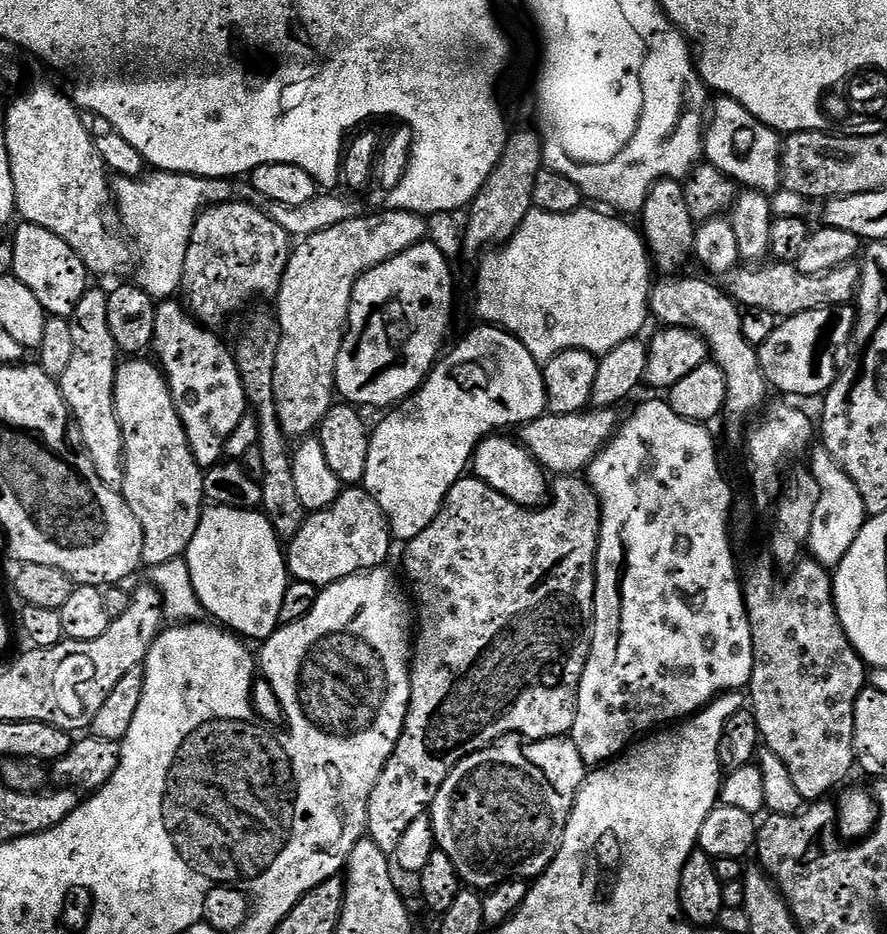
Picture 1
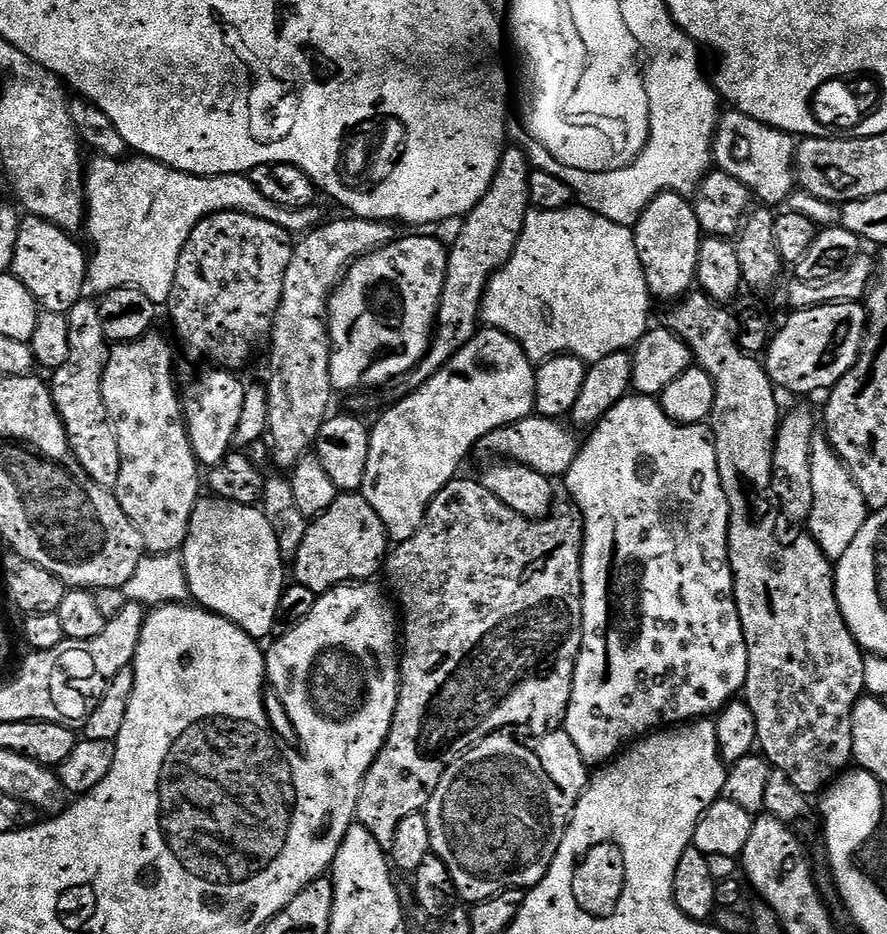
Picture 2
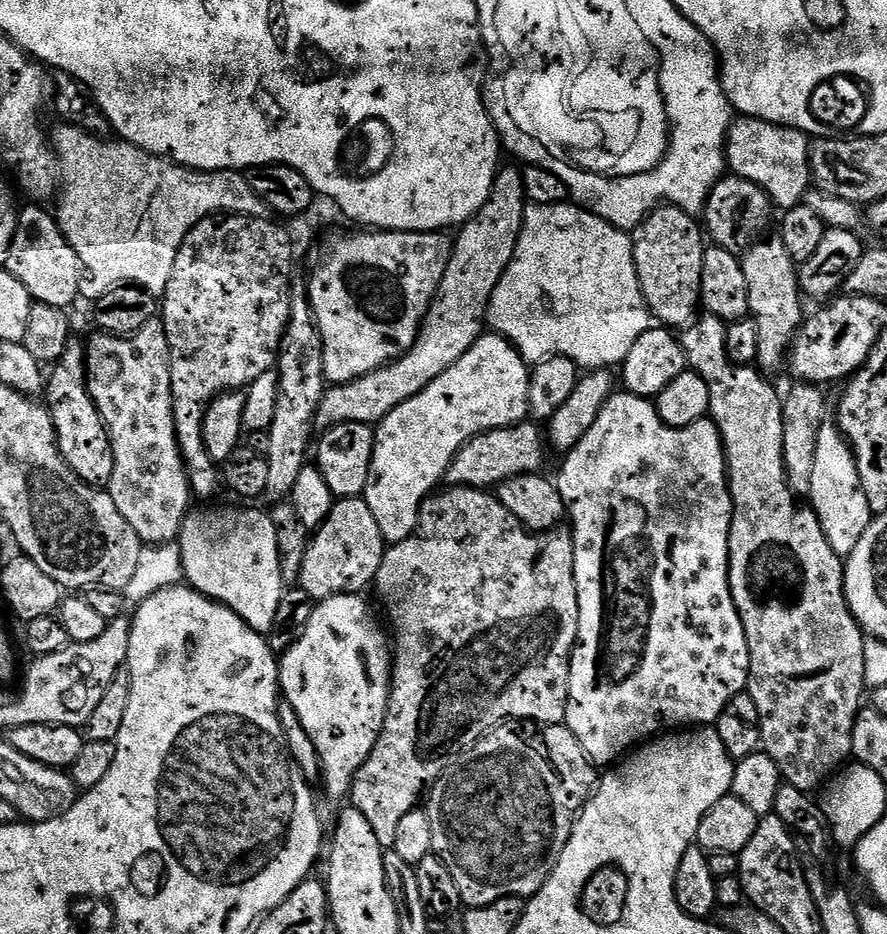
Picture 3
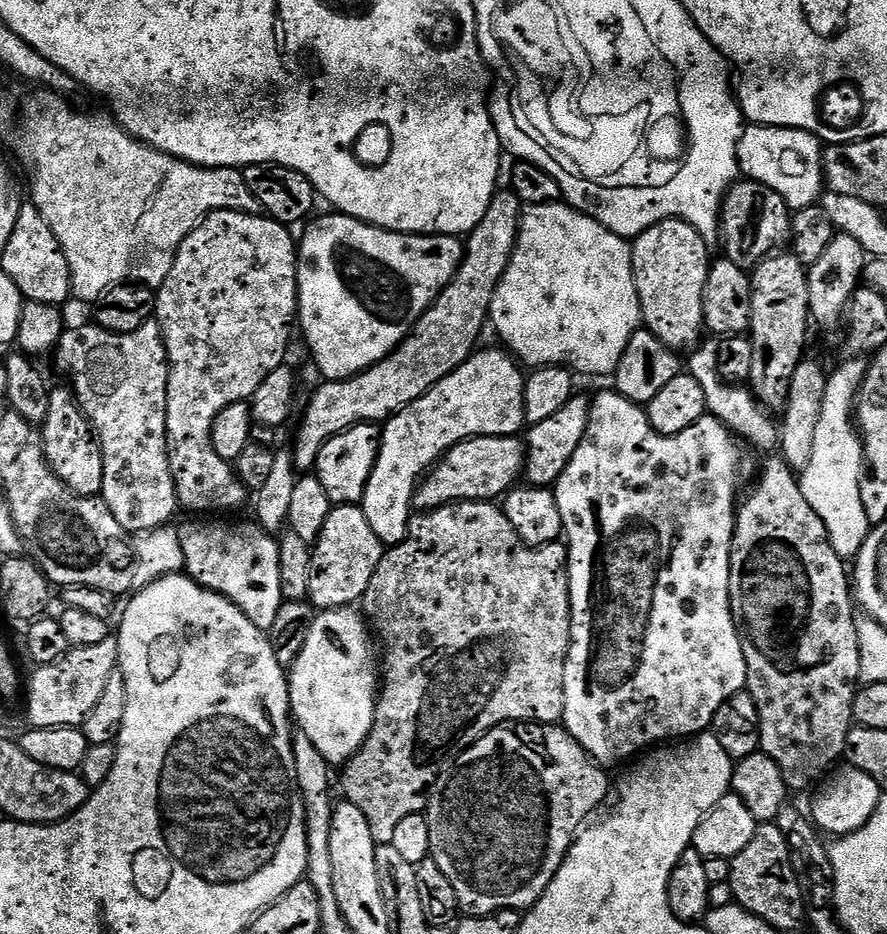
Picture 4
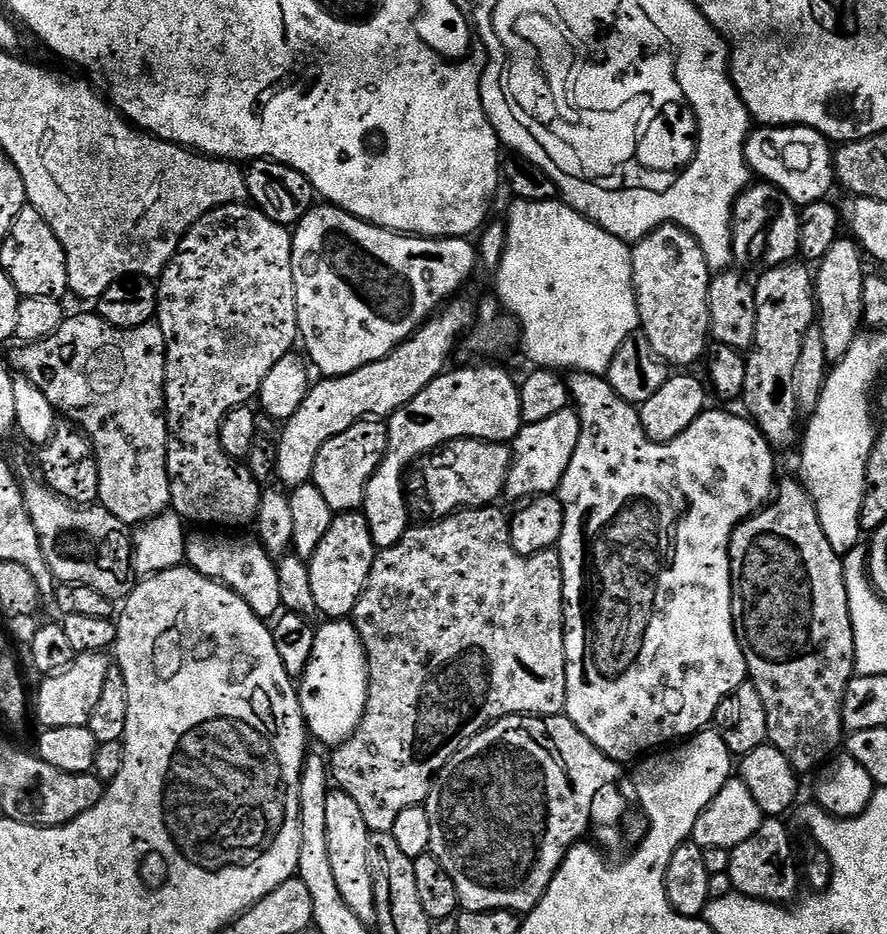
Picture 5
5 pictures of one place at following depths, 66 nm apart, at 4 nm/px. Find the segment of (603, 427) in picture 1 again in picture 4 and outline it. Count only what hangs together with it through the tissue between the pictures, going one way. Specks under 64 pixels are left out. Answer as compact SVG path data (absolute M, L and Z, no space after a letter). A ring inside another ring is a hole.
M472 436L448 449L424 473L414 497L417 509L431 510L459 500L496 502L524 476L526 444L515 436Z

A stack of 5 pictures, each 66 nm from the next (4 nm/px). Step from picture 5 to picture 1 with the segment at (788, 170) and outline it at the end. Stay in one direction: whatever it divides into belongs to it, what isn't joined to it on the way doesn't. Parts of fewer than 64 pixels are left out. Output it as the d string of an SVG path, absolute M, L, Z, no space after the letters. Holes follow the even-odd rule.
M717 99L710 112L704 133L704 156L722 174L735 180L737 185L754 192L771 194L781 187L780 153L782 136L769 124L764 124L738 101Z

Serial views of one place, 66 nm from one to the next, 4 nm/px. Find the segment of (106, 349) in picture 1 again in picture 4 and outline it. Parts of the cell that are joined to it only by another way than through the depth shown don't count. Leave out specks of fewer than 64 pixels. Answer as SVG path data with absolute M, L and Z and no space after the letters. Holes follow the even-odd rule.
M53 387L49 391L50 406L42 425L42 439L44 441L44 457L48 459L48 464L52 468L53 474L68 488L69 492L76 493L77 496L100 496L102 490L102 470L104 469L104 459L100 449L100 439L96 437L96 432L92 428L92 422L84 415L79 404L76 402L76 393L71 387Z

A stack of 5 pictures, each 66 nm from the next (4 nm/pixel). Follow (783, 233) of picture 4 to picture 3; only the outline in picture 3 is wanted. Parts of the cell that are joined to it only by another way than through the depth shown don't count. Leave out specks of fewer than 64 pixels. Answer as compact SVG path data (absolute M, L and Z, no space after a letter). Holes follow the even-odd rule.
M725 174L710 190L708 205L702 213L702 224L715 247L739 253L767 233L764 231L772 220L772 212L774 205L767 190L741 176Z

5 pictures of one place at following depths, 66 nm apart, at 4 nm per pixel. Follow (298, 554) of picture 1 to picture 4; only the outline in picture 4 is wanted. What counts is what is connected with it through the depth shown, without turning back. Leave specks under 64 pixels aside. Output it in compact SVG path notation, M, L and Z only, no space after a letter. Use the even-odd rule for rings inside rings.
M360 504L335 505L312 549L308 591L308 600L312 607L327 610L359 605L385 551L385 545L380 543L378 534L374 534Z

